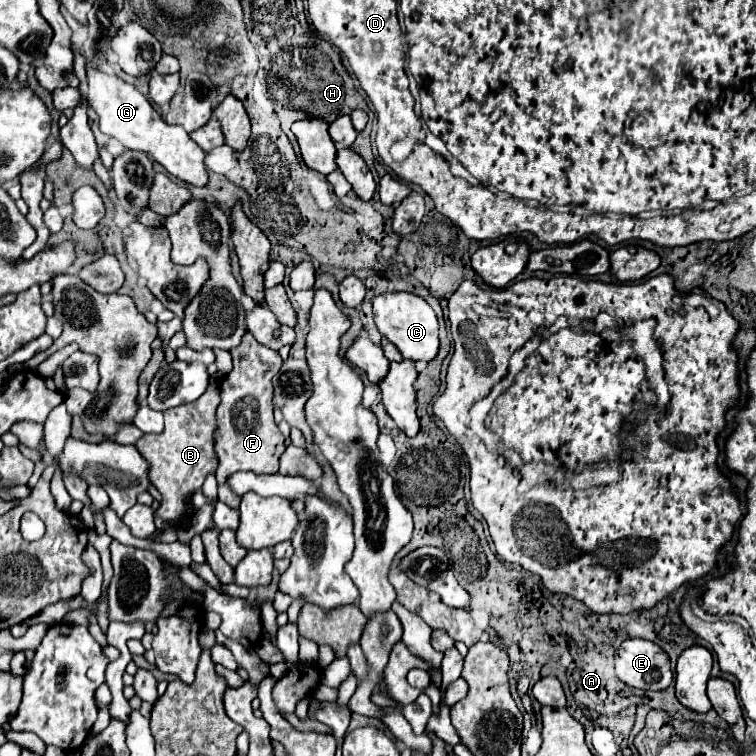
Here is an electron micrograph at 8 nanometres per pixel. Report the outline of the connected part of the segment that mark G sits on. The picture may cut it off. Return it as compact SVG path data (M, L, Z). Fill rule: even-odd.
M87 68L87 100L99 116L99 128L103 134L119 140L129 150L141 150L159 162L171 176L191 186L205 186L209 180L205 168L205 152L189 138L181 126L169 126L151 106L151 102L131 84L123 82L115 74Z

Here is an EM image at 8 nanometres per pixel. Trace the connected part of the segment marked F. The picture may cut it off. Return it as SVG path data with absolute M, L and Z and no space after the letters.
M251 332L243 342L231 350L233 370L221 380L221 404L217 408L219 428L215 432L215 450L219 456L217 484L219 500L227 506L239 508L241 498L229 488L227 480L233 472L251 470L256 474L274 474L279 470L279 456L285 452L285 440L273 418L273 386L271 380L281 368L281 358L275 350L259 344Z

